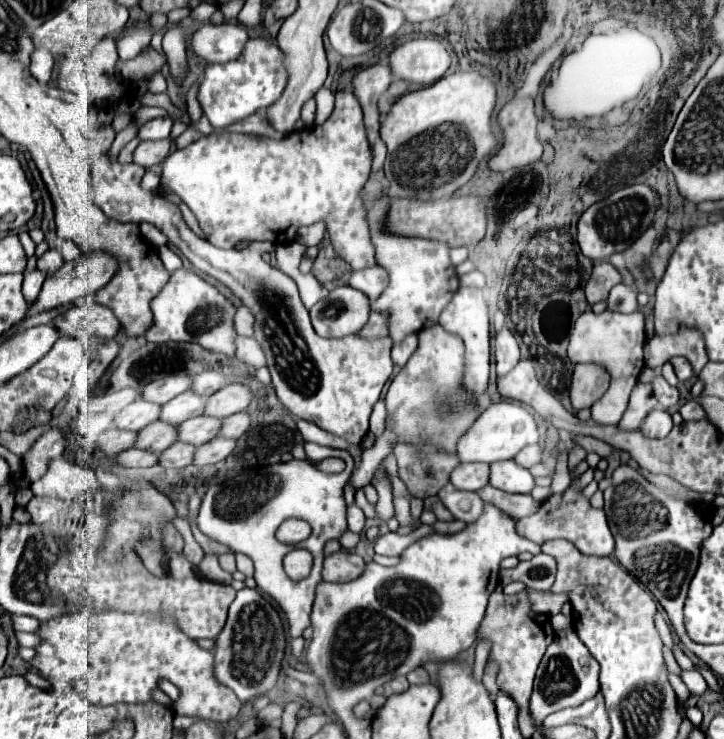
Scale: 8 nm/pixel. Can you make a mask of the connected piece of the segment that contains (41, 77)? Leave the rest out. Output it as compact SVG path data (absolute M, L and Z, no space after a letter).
M44 51L32 53L30 73L34 75L34 79L38 79L40 83L50 83L52 67L54 67L54 55L52 53L44 53Z

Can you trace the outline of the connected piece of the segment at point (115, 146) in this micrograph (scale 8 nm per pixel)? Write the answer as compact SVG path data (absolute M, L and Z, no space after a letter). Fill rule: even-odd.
M132 119L130 123L128 123L128 127L124 127L118 135L116 135L116 139L114 139L114 143L112 143L112 149L110 149L110 155L112 157L118 157L118 151L130 141L130 139L134 139L136 137L136 119Z

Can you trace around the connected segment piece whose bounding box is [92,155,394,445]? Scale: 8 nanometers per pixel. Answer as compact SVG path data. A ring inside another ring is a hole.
M110 155L98 157L92 167L96 205L116 221L146 221L156 225L198 271L224 283L256 317L254 339L266 353L272 385L280 403L292 415L358 445L368 433L368 417L394 367L390 359L392 341L388 337L364 339L348 335L342 339L322 339L316 335L308 311L300 301L296 283L262 259L264 247L260 243L250 243L246 249L238 251L218 249L200 239L184 223L178 205L158 195L158 191L144 191L140 187L144 171L144 167L134 163L122 165L110 159Z

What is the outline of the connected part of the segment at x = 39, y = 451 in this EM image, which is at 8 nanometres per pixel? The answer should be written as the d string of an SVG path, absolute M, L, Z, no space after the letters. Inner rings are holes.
M50 429L46 431L30 449L28 453L22 457L22 471L28 483L38 481L46 471L52 459L60 457L62 451L66 447L66 439L62 435L62 431L58 429Z

